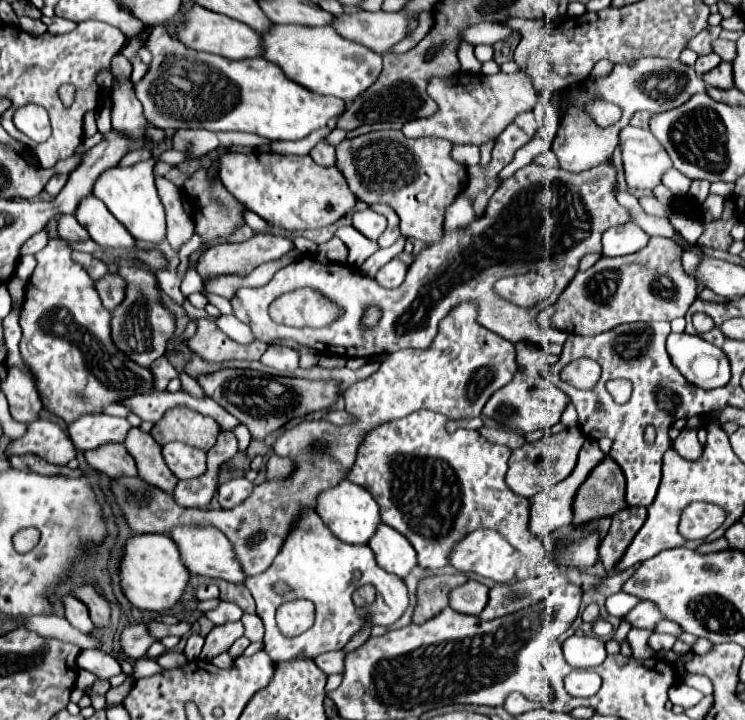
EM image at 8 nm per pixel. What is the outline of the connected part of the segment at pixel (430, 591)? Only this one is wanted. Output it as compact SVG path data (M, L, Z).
M463 573L457 575L435 575L425 577L417 585L417 605L413 611L415 623L425 623L435 617L449 605L449 591L457 585L463 585L467 577Z

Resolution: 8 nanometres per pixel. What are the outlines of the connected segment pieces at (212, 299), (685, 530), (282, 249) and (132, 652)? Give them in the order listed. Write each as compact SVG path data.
M203 291L203 295L207 297L207 301L209 303L213 303L223 315L231 315L233 313L233 309L231 309L231 303L225 299L225 297L221 297L221 295L215 295L215 293L209 293L209 291Z
M691 503L681 513L679 531L685 539L705 539L725 521L725 511L711 503Z
M255 235L245 243L217 243L209 247L199 259L201 275L233 273L239 277L249 275L257 265L283 257L295 249L293 241L277 235Z
M129 623L121 631L121 651L133 661L145 657L151 643L155 643L155 639L147 633L143 623Z

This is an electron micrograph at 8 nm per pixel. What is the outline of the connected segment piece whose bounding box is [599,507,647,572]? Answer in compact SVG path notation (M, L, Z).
M627 507L625 511L613 515L611 529L599 547L599 555L606 572L611 571L611 567L621 559L621 555L625 553L625 549L629 547L645 519L647 519L645 507Z

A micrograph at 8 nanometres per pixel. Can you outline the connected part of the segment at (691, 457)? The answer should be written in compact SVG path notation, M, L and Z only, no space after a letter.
M683 429L681 435L673 441L673 449L687 461L697 461L701 457L701 451L703 451L703 447L697 441L695 429Z

